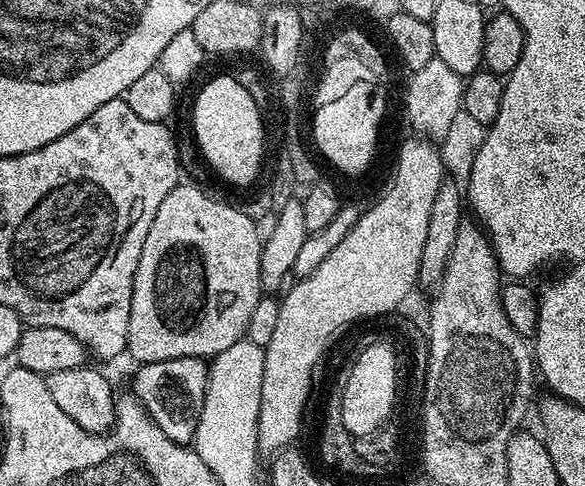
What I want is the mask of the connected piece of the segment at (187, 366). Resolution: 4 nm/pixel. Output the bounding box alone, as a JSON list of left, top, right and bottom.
[133,357,209,444]

